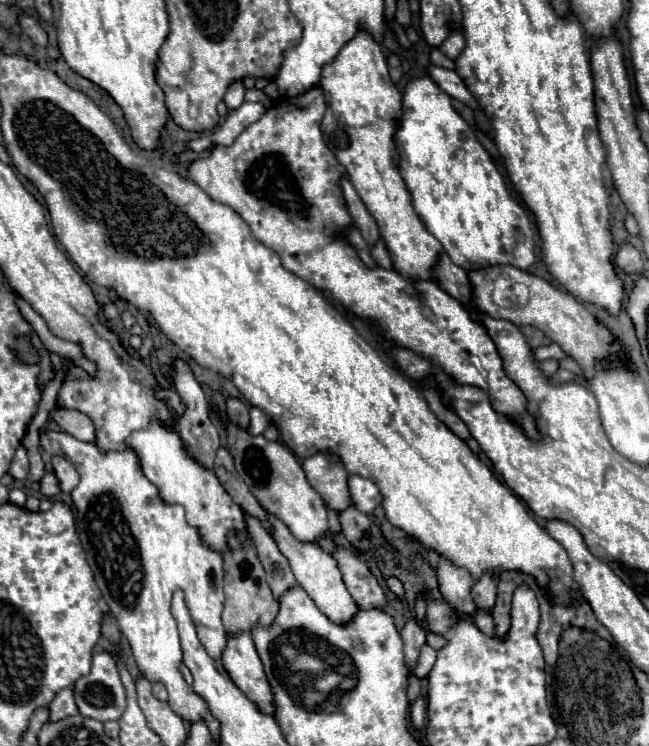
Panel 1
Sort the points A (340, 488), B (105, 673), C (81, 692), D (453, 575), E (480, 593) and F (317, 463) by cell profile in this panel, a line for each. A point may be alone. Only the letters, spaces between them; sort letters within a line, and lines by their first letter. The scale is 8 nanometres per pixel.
A F
B C
D
E

